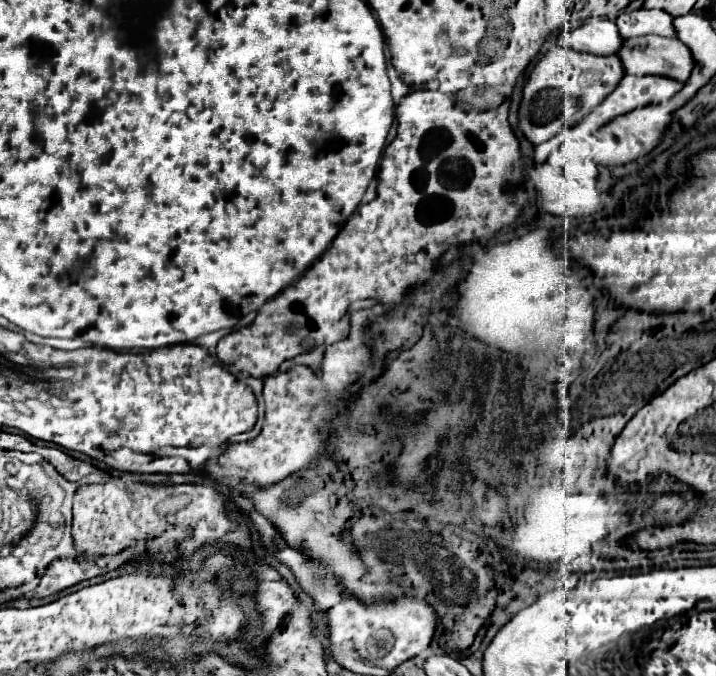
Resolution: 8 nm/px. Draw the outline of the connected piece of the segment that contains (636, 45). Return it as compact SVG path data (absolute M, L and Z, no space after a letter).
M657 35L625 39L623 47L619 49L619 57L623 61L627 75L661 75L661 77L679 79L681 83L687 83L693 71L691 49L679 39L667 39L667 37L657 37Z

